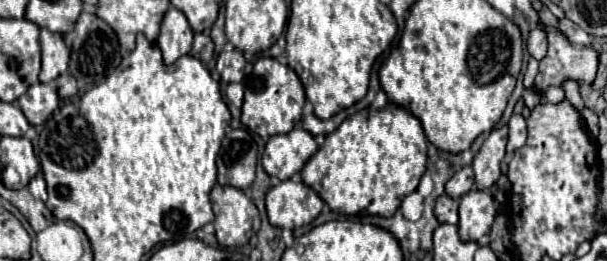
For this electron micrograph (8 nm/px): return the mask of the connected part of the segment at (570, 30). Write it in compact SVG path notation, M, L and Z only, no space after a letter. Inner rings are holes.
M559 19L559 29L569 37L569 41L573 41L575 45L589 45L591 43L591 35L585 33L581 27L577 27L573 21L569 19Z

